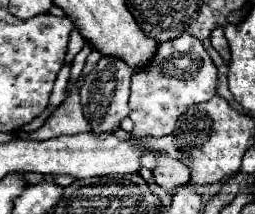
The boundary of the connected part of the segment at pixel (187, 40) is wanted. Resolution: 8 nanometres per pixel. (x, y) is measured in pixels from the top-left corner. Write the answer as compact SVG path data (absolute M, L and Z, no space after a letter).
M181 34L175 40L159 44L153 62L145 70L135 72L131 78L129 118L135 122L131 134L137 138L171 134L177 118L189 106L205 102L211 96L215 96L215 90L217 90L217 68L197 38L189 34Z

